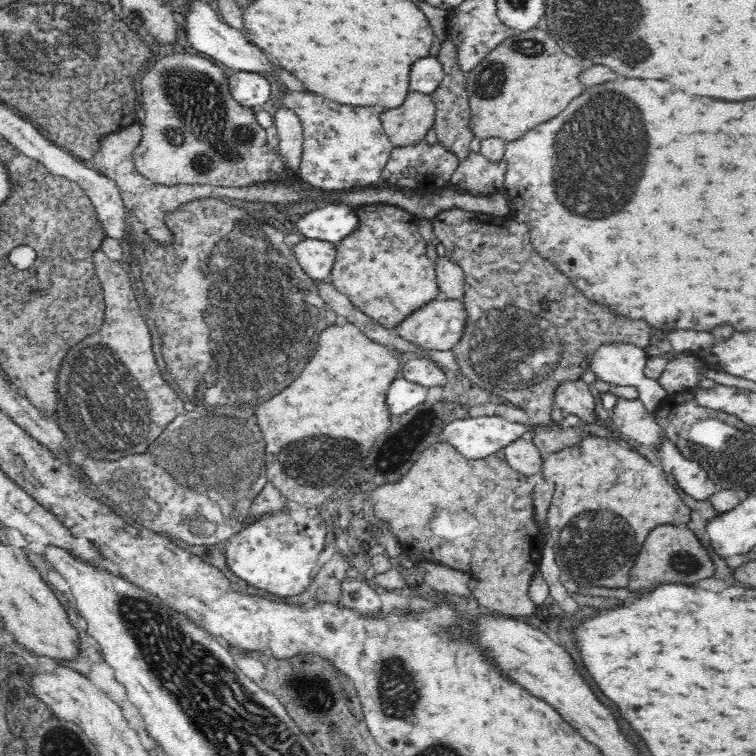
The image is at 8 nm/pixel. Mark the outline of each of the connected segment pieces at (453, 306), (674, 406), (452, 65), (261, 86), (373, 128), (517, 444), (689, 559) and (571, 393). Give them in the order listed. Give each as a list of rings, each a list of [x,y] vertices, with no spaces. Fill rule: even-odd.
[[[448,298],[446,300],[434,299],[410,316],[407,316],[395,331],[408,342],[417,344],[426,351],[429,350],[450,350],[462,338],[464,327],[467,322],[467,311],[462,300]]]
[[[691,390],[670,394],[661,401],[653,417],[666,430],[667,438],[671,439],[685,457],[690,457],[688,432],[694,422],[702,418],[717,418],[734,428],[742,428],[745,423],[734,414],[718,412],[696,404]]]
[[[448,38],[441,42],[436,58],[441,62],[444,78],[436,90],[432,92],[432,102],[435,104],[435,133],[437,140],[446,145],[451,152],[459,157],[460,163],[470,152],[470,141],[473,138],[469,127],[471,110],[466,101],[467,75],[459,68],[457,61],[456,45]]]
[[[231,71],[227,77],[229,91],[240,104],[248,108],[260,108],[270,100],[270,83],[263,74]]]
[[[308,90],[281,92],[277,106],[293,110],[302,122],[303,149],[298,166],[304,182],[324,191],[359,189],[358,186],[368,188],[369,185],[382,183],[381,174],[394,146],[382,126],[380,114],[383,109],[381,107],[338,104],[328,99],[324,100],[323,96],[312,96],[312,92]]]
[[[518,437],[504,447],[504,454],[505,460],[516,472],[523,473],[524,476],[541,473],[544,458],[534,441],[526,442]]]
[[[660,526],[650,532],[646,538],[636,564],[630,570],[630,590],[638,588],[654,588],[654,582],[638,582],[638,580],[670,580],[692,584],[704,578],[710,578],[715,571],[714,563],[709,560],[706,549],[694,533],[686,526]]]
[[[581,378],[562,382],[554,390],[554,396],[556,406],[565,414],[574,414],[584,423],[598,423],[597,414],[594,411],[594,397]]]

